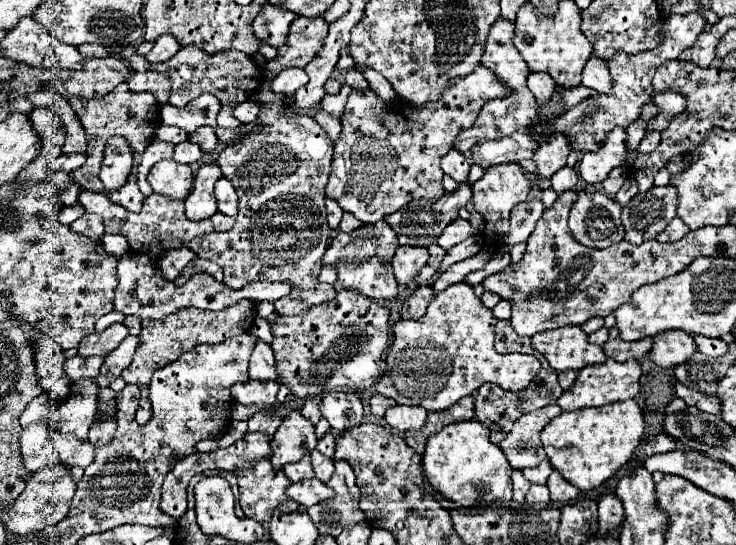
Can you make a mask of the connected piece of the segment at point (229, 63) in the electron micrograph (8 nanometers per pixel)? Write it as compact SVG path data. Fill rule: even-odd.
M186 46L186 48L180 48L170 60L166 60L162 64L148 64L146 58L138 56L134 48L128 48L122 54L134 70L138 70L138 72L144 72L144 70L162 72L172 80L172 94L170 94L172 106L184 106L184 104L196 100L204 92L214 94L222 104L220 126L224 126L224 128L238 128L240 126L240 120L234 116L236 104L248 100L260 88L260 84L264 80L262 68L248 54L244 54L240 50L226 50L224 54L212 56L212 54L204 54L204 50L200 50L200 48Z

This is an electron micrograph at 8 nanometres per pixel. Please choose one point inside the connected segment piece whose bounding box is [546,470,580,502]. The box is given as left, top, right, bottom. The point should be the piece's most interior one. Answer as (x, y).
(560, 490)

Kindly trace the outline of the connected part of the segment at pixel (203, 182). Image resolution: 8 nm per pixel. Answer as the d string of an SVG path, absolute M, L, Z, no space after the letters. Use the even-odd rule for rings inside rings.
M202 164L196 178L194 178L194 188L188 194L186 202L186 216L192 220L202 220L210 218L218 206L214 198L214 182L220 178L222 172L216 164Z

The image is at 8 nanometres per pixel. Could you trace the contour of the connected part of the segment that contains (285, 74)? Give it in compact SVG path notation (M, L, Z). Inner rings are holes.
M288 68L288 70L282 70L274 80L270 80L270 90L290 98L296 90L306 86L306 82L308 82L308 76L302 68Z

